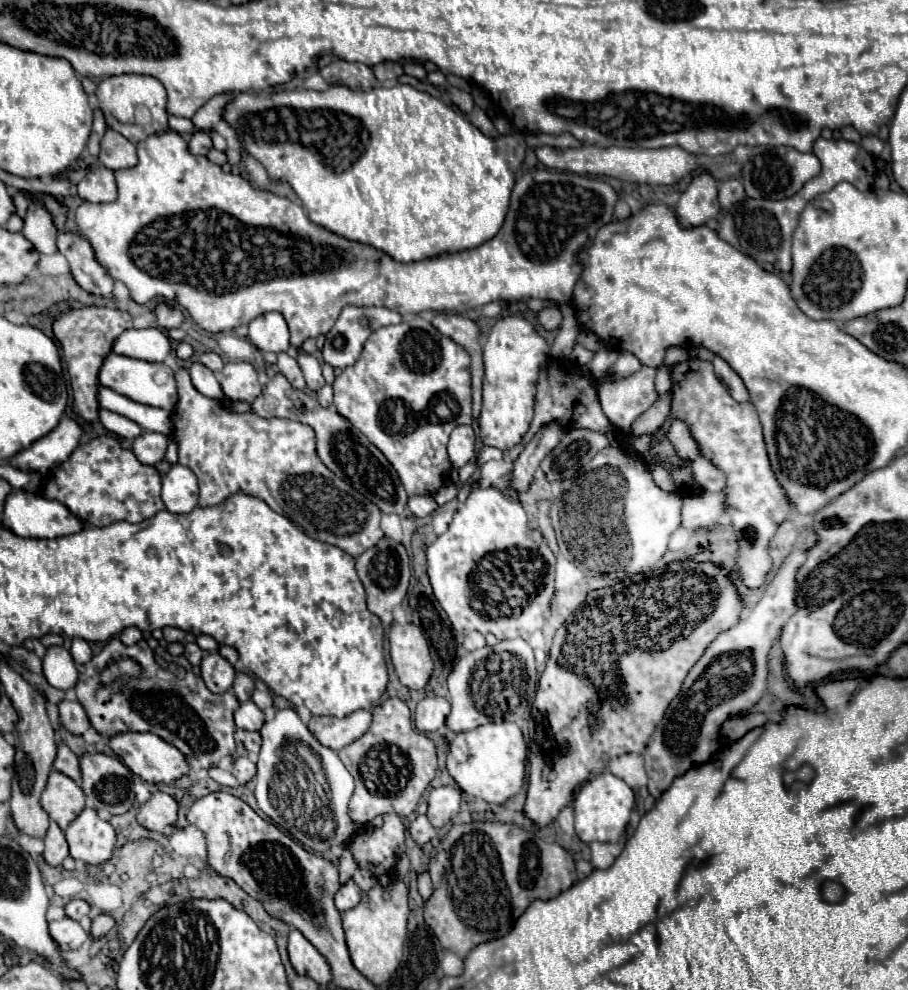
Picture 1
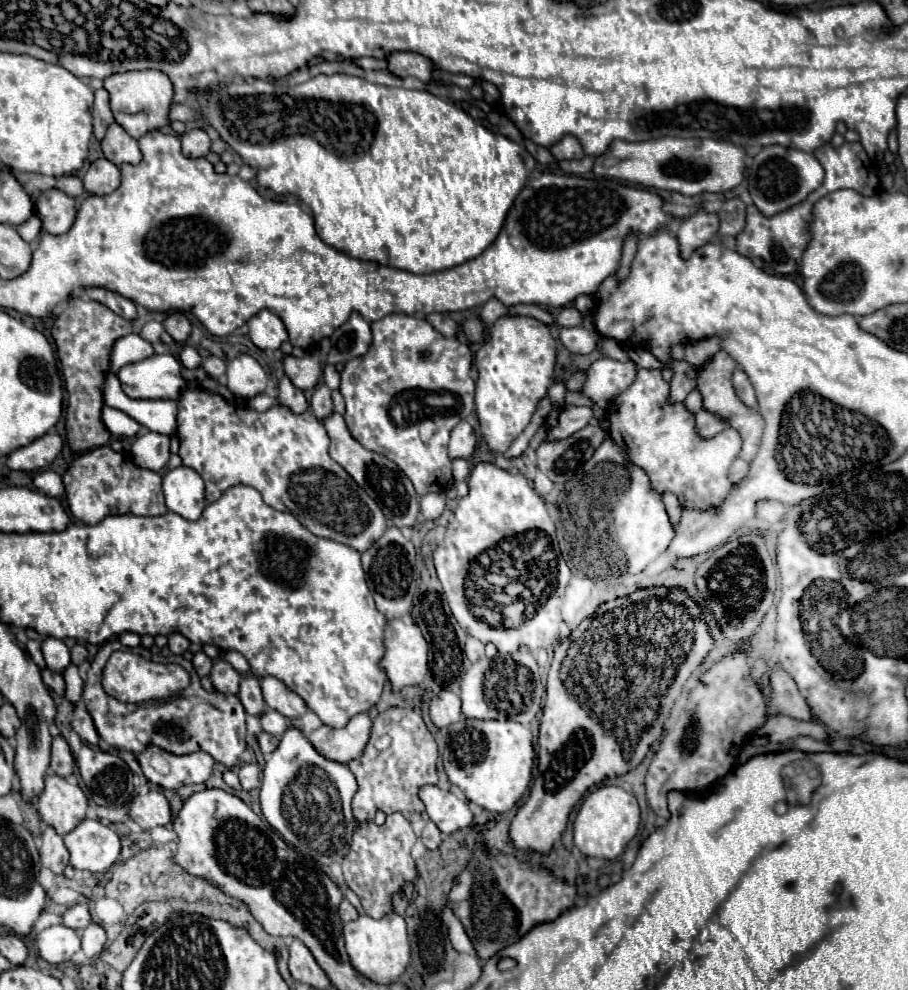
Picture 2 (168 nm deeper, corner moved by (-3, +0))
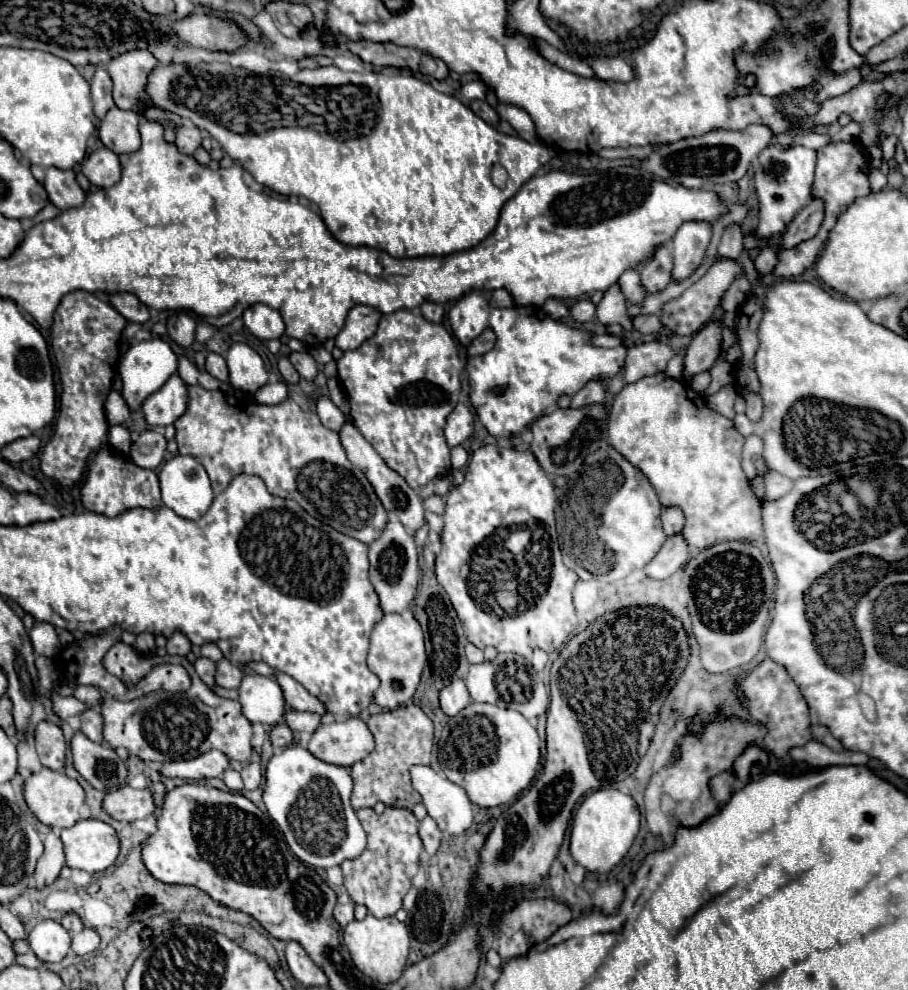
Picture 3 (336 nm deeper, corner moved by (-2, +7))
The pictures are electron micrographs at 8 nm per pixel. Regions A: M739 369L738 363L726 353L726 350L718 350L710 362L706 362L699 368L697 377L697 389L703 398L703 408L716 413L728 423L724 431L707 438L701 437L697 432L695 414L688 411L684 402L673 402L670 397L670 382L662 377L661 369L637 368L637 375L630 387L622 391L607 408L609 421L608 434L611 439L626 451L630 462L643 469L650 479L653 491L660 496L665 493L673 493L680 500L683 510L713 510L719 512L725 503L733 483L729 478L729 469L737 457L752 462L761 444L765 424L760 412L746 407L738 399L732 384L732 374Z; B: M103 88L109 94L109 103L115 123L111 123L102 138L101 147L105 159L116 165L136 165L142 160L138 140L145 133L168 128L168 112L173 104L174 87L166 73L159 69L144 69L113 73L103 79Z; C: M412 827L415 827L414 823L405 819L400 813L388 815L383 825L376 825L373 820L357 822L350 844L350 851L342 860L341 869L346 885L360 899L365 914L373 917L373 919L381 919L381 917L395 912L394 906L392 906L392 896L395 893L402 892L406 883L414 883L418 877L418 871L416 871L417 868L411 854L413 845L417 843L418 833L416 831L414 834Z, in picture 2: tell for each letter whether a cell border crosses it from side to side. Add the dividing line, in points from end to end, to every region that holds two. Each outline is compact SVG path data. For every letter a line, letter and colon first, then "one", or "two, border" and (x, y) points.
A: two, border (728, 426), (731, 426), (740, 435), (742, 444), (739, 455)
B: two, border (115, 122), (126, 131), (137, 140)
C: one

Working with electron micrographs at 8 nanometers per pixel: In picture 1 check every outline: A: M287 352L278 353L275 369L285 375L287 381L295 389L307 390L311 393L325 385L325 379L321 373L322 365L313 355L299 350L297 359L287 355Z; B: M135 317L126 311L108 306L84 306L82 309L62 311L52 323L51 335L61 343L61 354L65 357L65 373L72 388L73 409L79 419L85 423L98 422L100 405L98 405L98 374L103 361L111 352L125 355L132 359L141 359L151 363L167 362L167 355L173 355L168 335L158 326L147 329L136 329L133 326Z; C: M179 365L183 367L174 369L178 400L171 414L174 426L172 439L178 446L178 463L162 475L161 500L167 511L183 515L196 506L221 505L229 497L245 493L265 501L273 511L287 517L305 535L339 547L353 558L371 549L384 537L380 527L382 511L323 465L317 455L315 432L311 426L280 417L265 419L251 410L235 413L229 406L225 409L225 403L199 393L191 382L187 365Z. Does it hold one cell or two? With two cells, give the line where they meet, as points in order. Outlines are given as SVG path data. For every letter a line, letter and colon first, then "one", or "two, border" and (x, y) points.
A: two, border (296, 359), (302, 374), (307, 389)
B: two, border (133, 328), (127, 328), (113, 342), (112, 351)
C: two, border (178, 464), (186, 466), (196, 476), (198, 505)

